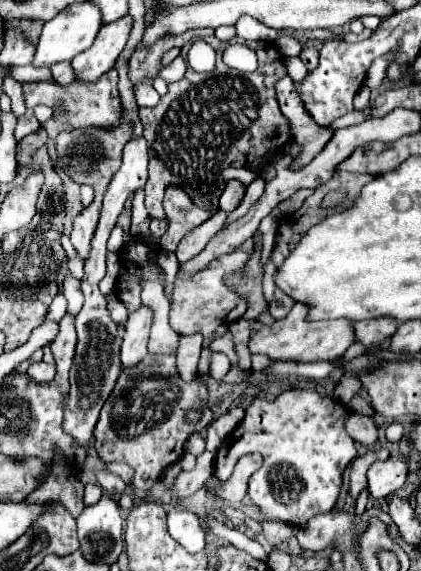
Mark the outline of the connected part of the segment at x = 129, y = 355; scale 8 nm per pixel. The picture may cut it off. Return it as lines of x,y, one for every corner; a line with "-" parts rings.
141,305
135,313
129,315
123,345
121,345
123,367
133,367
147,355
151,321
153,321
153,309
147,305

